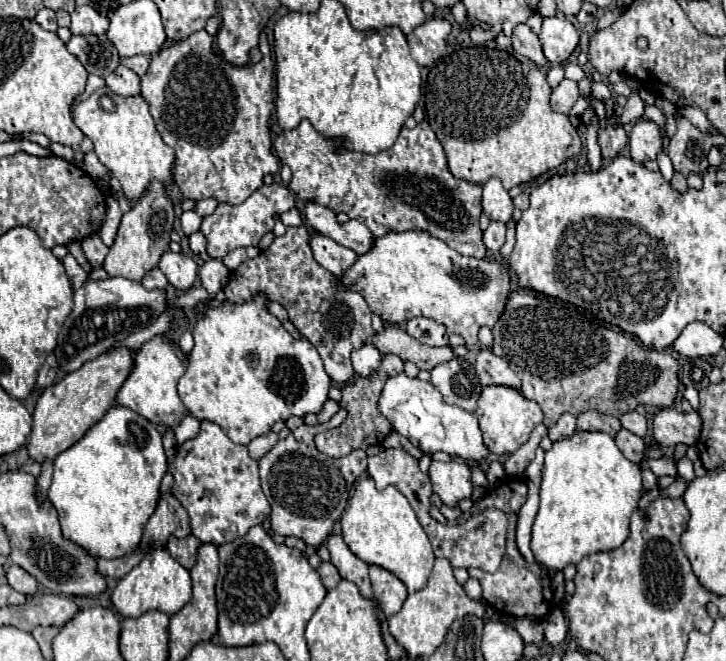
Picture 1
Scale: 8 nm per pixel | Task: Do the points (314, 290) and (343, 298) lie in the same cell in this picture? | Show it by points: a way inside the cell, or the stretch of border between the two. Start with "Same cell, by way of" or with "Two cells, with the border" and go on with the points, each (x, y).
Same cell, by way of (329, 293)

